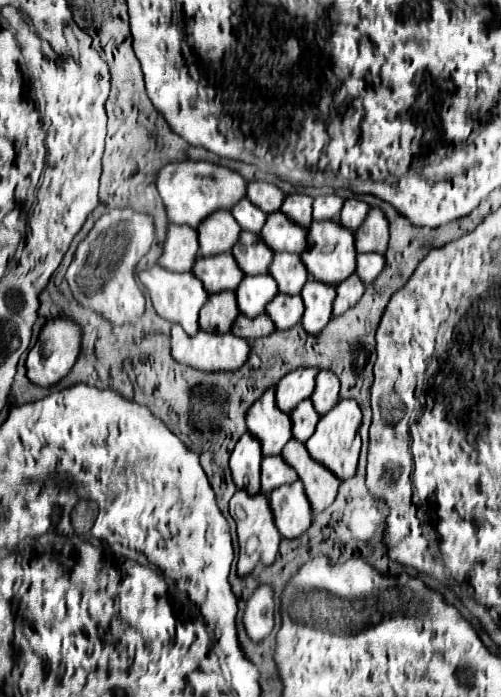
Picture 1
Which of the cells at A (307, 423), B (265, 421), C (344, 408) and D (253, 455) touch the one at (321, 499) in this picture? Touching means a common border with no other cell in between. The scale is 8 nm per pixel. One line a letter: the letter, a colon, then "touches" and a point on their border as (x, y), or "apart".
A: touches (298, 439)
B: touches (284, 445)
C: touches (321, 462)
D: apart

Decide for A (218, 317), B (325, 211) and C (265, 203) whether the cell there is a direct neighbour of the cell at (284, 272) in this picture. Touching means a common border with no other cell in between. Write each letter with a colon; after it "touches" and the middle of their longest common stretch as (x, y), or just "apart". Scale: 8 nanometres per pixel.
A: apart
B: apart
C: apart

